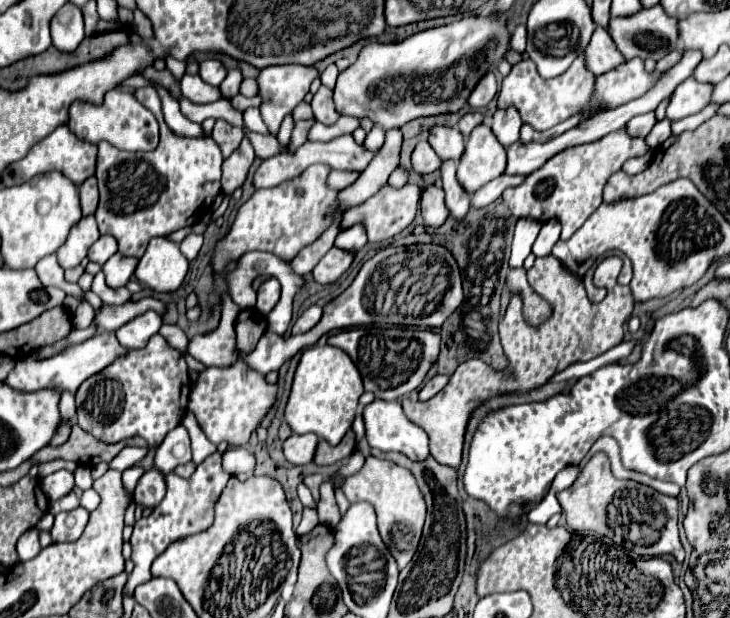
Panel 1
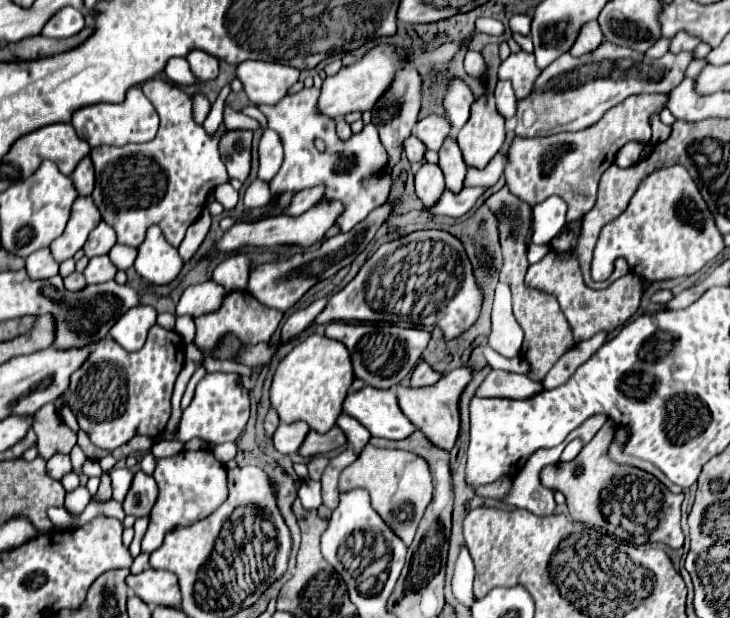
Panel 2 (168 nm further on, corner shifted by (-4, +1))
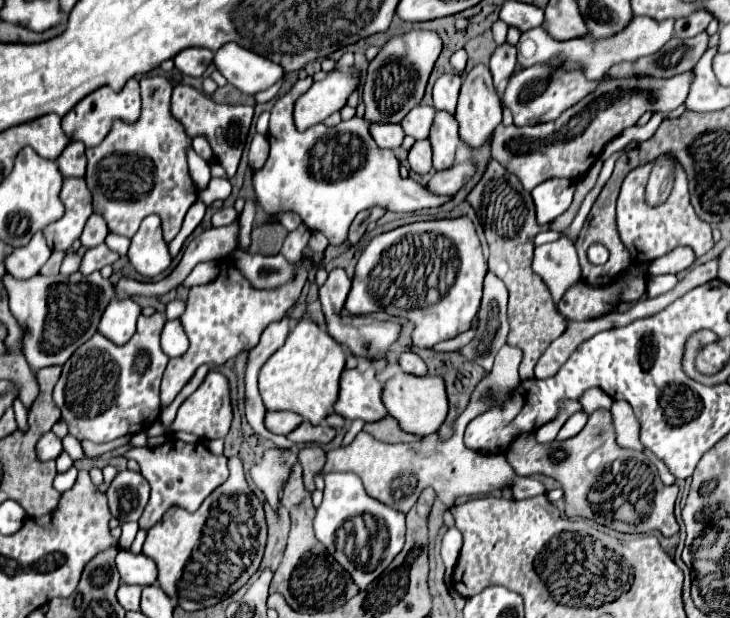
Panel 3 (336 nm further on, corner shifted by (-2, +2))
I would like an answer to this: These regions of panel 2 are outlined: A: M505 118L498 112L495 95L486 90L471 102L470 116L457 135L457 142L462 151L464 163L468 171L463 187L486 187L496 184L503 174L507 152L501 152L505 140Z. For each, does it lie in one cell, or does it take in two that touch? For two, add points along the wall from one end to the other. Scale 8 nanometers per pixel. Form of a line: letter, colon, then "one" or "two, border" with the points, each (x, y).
A: two, border (499, 151), (485, 166), (480, 168), (468, 167)

